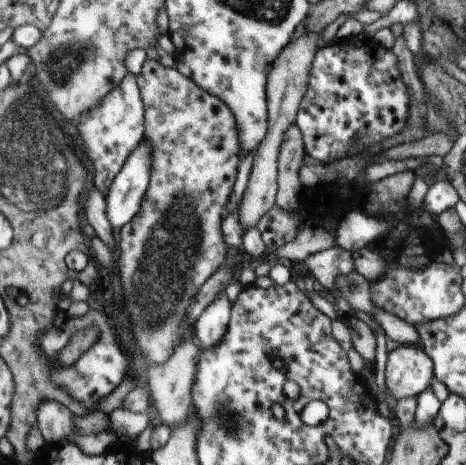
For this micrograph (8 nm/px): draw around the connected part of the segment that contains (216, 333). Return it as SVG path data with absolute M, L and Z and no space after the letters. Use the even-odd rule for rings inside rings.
M215 296L209 306L197 316L193 324L192 335L200 348L215 348L227 328L229 321L230 303L226 296Z

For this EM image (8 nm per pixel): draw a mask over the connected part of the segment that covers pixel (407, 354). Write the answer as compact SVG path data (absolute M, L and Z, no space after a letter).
M390 345L385 364L385 389L398 399L417 398L435 373L432 360L419 346Z

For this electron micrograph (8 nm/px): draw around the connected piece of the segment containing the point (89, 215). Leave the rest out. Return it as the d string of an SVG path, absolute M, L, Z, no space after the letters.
M91 185L85 197L85 220L91 226L95 235L111 251L115 247L109 222L104 214L104 197L94 185Z

